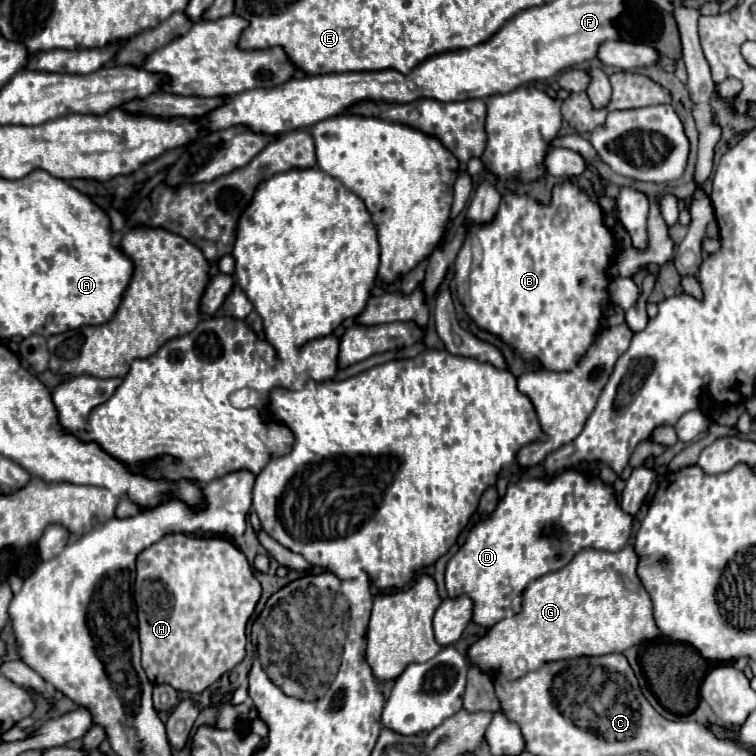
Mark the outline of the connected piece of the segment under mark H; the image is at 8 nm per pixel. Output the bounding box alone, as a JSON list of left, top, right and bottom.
[134,535,260,693]

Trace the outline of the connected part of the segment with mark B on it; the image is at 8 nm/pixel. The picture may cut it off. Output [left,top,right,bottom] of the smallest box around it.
[454,183,616,371]

